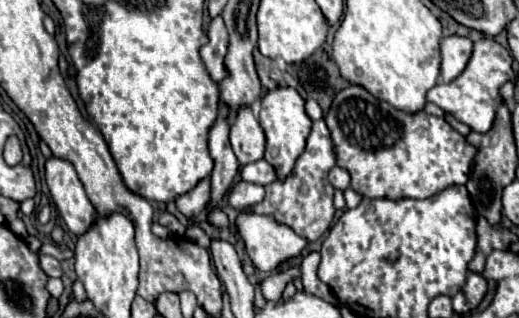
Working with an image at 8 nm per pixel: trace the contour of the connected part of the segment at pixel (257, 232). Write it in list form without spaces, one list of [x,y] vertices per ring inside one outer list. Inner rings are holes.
[[[238,212],[236,228],[250,260],[262,272],[272,272],[284,260],[298,256],[308,244],[306,238],[296,236],[284,224],[274,224],[270,216],[254,212]]]

